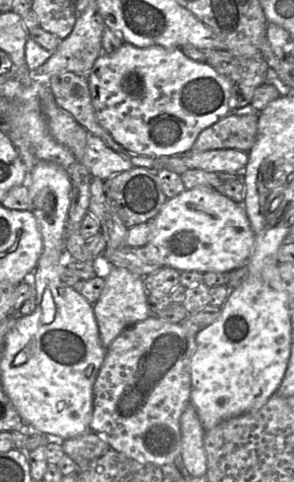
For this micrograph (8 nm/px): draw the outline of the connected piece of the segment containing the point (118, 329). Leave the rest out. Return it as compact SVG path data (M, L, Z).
M112 267L105 278L105 285L101 296L93 305L100 340L105 348L108 348L124 329L147 319L151 315L148 308L148 295L144 287L143 277L146 276L139 276L127 269Z

